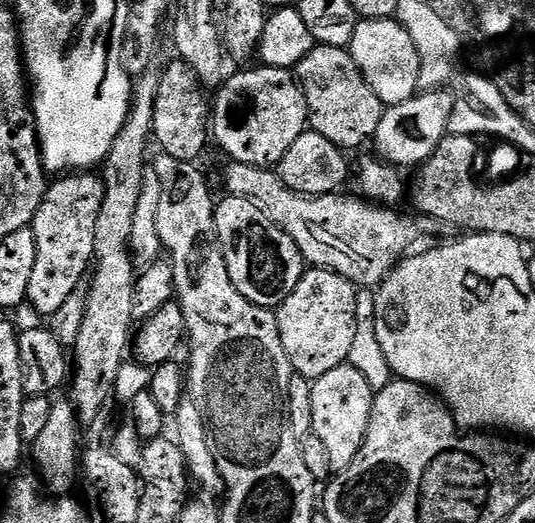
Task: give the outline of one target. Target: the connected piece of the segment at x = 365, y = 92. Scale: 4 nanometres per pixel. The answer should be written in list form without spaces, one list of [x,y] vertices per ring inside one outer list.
[[[317,45],[299,62],[297,78],[307,102],[310,126],[321,137],[329,137],[333,145],[344,149],[359,147],[366,139],[374,140],[385,104],[365,81],[348,48]]]

